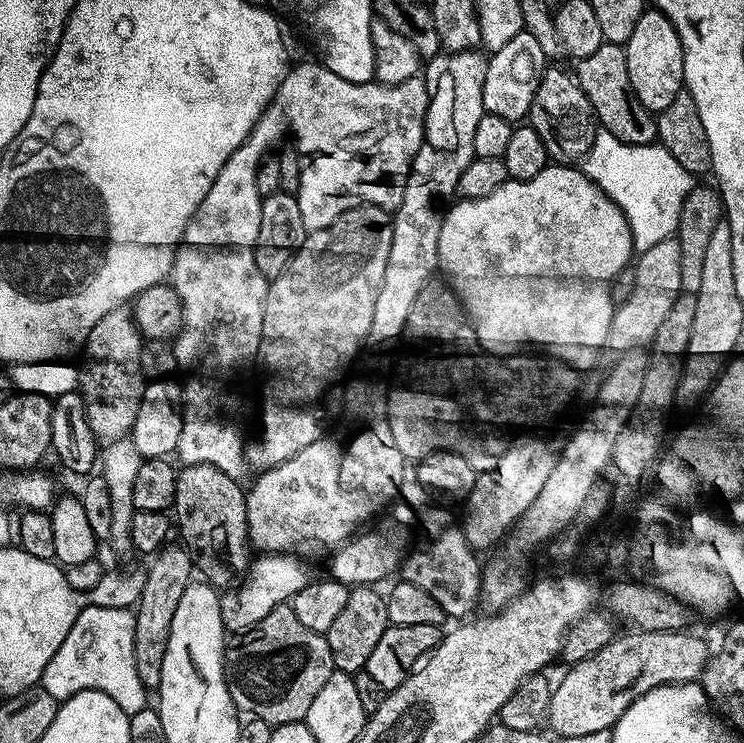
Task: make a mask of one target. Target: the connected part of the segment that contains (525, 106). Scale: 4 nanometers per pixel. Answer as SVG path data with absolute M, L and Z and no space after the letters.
M522 30L514 38L510 38L506 46L495 49L487 57L487 62L486 78L482 86L485 112L498 114L498 118L506 118L513 122L523 121L534 102L540 75L544 73L546 67L542 46L538 46L534 34Z

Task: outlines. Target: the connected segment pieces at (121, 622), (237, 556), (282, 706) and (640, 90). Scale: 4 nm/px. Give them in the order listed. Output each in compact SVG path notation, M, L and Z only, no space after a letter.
M89 604L78 614L78 622L70 626L58 654L50 658L42 674L39 687L46 690L57 702L82 690L98 690L110 694L127 716L138 714L138 710L149 707L149 689L138 678L138 666L134 666L134 626L136 617L127 608L107 608Z
M185 464L176 473L174 524L178 532L180 528L179 539L191 554L195 571L220 590L227 589L250 563L246 492L240 486L209 464Z
M291 603L280 604L274 610L270 610L270 614L262 618L262 622L229 639L224 650L224 677L228 683L232 703L241 713L248 712L244 714L273 726L303 722L310 705L314 703L314 697L318 695L318 690L326 686L330 674L334 671L334 654L330 654L327 635L302 626Z
M646 10L642 18L638 18L634 26L634 34L630 34L628 43L623 45L626 54L626 70L630 74L630 86L646 106L646 110L659 114L678 98L684 88L684 51L678 38L678 30L666 18L666 14L655 10Z

